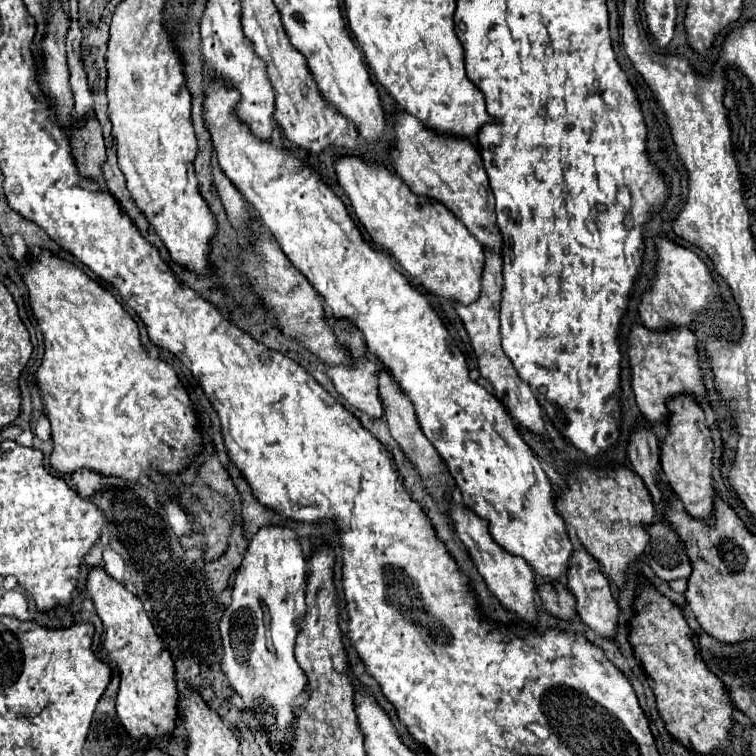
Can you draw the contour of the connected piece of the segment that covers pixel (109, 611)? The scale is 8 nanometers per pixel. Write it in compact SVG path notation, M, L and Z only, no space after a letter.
M93 568L89 572L87 590L93 596L93 604L95 604L99 618L103 620L103 628L105 628L103 646L109 652L111 660L117 662L117 668L121 674L121 686L119 686L119 694L117 694L117 714L121 718L121 724L125 726L127 734L135 740L147 738L151 742L157 736L171 736L175 730L175 724L179 720L179 708L177 708L179 706L179 690L177 690L175 664L173 664L171 652L167 650L163 640L155 634L155 628L153 628L149 616L145 614L141 600L135 594L131 594L123 584L113 580L105 570Z

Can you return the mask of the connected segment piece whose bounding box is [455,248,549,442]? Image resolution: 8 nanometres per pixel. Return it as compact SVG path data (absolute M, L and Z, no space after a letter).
M485 248L485 268L483 268L483 282L481 282L481 294L479 298L469 304L469 306L461 306L461 304L455 304L455 310L459 314L459 318L463 320L465 324L465 330L471 338L471 346L477 354L477 360L479 360L479 372L485 380L489 380L495 388L495 396L499 400L503 400L503 404L509 406L509 412L511 416L521 424L525 426L529 432L535 432L539 436L543 436L547 442L549 442L549 434L545 430L545 424L543 424L543 418L541 418L541 406L539 402L535 400L531 388L527 382L519 380L519 374L515 372L511 360L507 360L499 340L499 304L501 304L501 254L495 252L493 248Z

